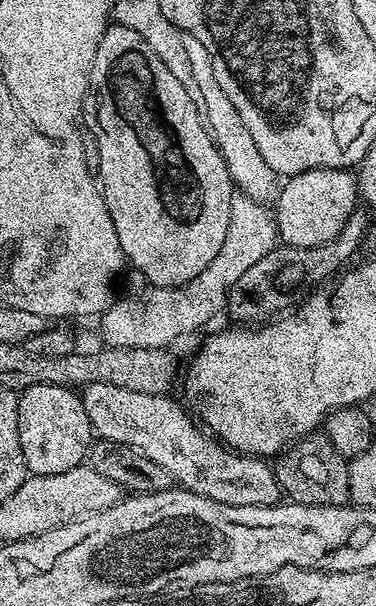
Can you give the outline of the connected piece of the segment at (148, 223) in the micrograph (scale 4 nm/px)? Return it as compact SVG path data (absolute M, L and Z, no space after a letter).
M118 25L108 26L107 31L101 37L101 45L97 45L97 57L93 57L93 69L87 82L87 97L83 101L82 118L85 120L85 127L91 130L91 135L95 138L95 147L99 150L99 171L97 167L97 182L103 193L103 200L109 209L109 217L113 217L113 225L117 229L117 241L121 241L124 260L134 270L140 271L146 277L148 284L152 288L161 287L183 287L193 277L197 277L217 257L222 243L225 242L225 233L229 229L229 209L231 208L231 197L233 194L233 184L231 174L222 159L219 147L212 139L212 134L201 114L201 109L195 103L189 93L185 93L185 85L165 69L161 57L137 33L128 27Z

